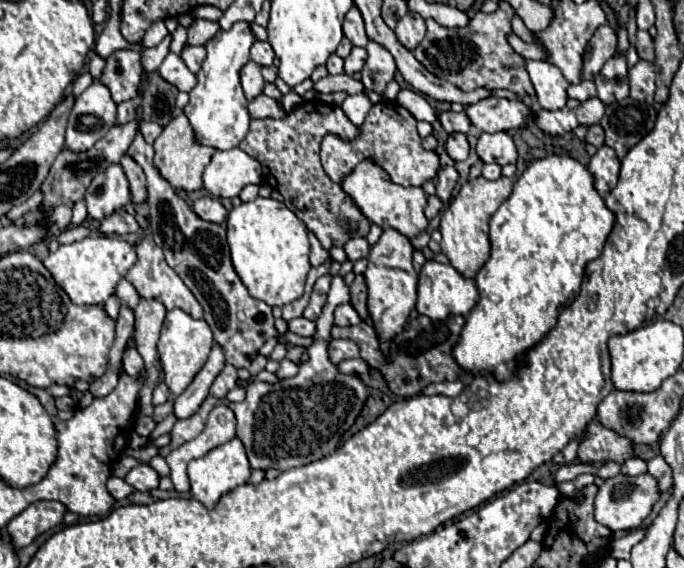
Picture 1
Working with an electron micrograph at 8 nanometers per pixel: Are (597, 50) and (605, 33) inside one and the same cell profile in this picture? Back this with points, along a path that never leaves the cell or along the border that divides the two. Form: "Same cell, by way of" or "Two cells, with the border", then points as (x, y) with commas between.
Same cell, by way of (605, 43)

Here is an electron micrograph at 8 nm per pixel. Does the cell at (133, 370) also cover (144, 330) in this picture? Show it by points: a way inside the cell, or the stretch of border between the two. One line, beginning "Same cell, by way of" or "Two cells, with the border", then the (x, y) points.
Two cells, with the border (134, 345), (134, 347), (137, 347), (137, 350), (139, 351), (141, 358), (143, 358), (144, 360), (145, 368)

